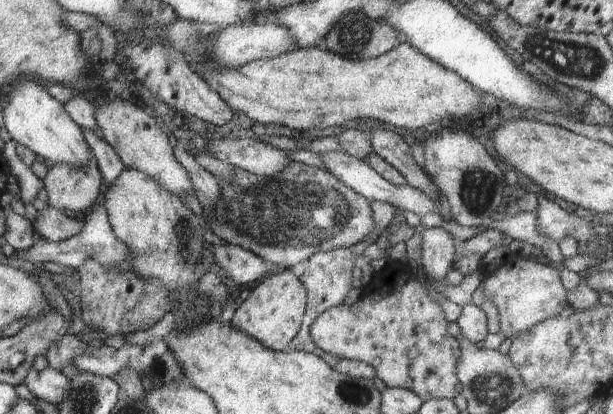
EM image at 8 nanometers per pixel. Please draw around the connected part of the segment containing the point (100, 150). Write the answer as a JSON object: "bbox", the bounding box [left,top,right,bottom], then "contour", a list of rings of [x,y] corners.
{"bbox":[81,127,125,189],"contour":[[[81,127],[81,131],[96,158],[98,169],[100,174],[102,174],[102,181],[104,181],[104,187],[108,189],[125,166],[120,157],[116,155],[114,148],[110,147],[108,142],[101,135],[98,135],[96,131],[92,131],[88,127]]]}

